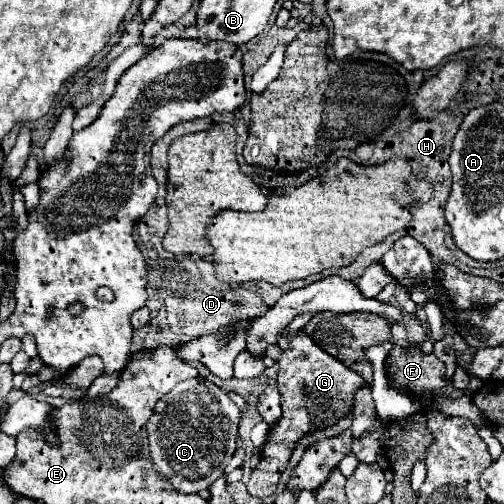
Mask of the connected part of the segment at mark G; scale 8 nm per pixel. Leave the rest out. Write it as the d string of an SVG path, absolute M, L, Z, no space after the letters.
M296 333L286 351L274 345L272 351L268 351L268 355L276 359L280 365L278 391L284 415L270 429L268 441L260 453L258 467L252 471L246 483L250 495L258 498L269 497L276 492L278 477L284 471L296 441L304 433L328 427L334 421L338 421L344 413L348 413L352 409L352 393L364 383L364 379L358 373L342 365L336 357L322 351L306 333Z

